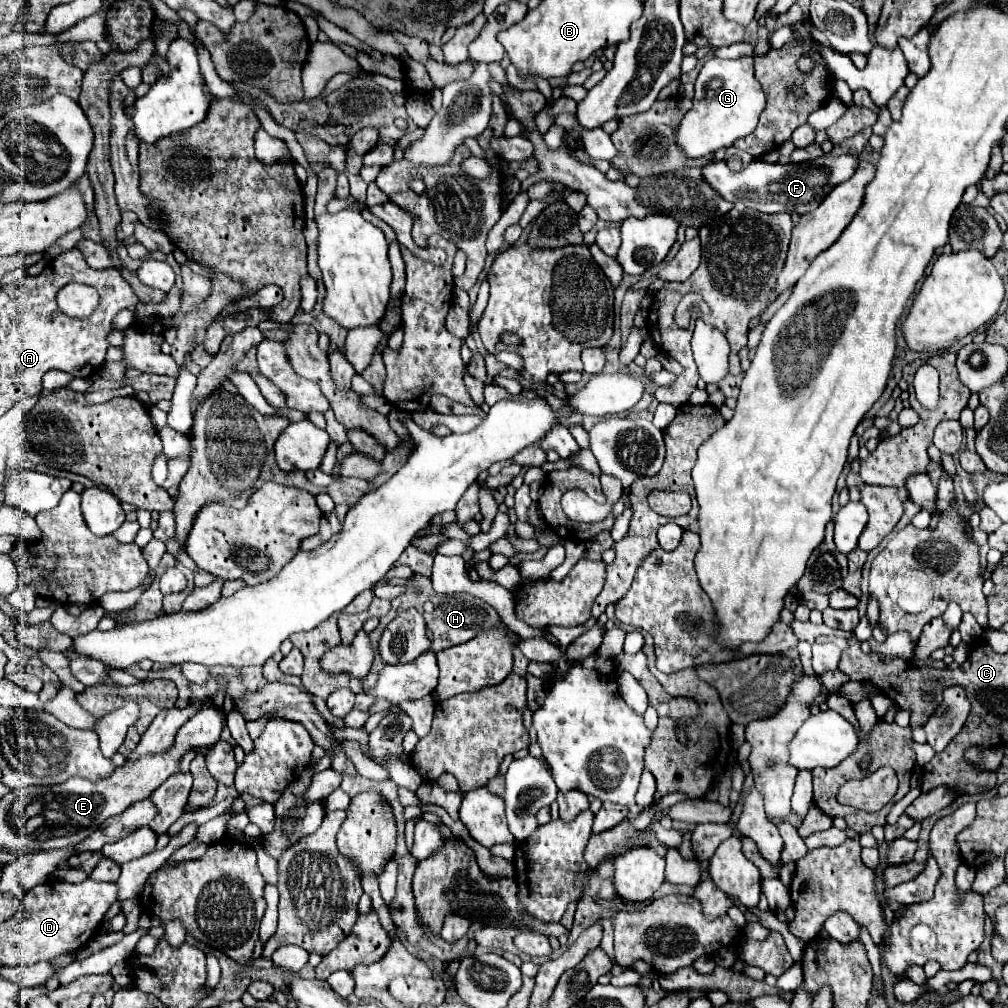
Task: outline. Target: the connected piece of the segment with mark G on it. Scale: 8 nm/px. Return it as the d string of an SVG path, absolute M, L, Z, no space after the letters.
M711 57L701 67L695 81L693 109L683 117L677 129L677 143L689 159L731 147L735 139L749 135L757 127L759 115L765 109L766 97L753 68L753 57L741 57L733 61Z

